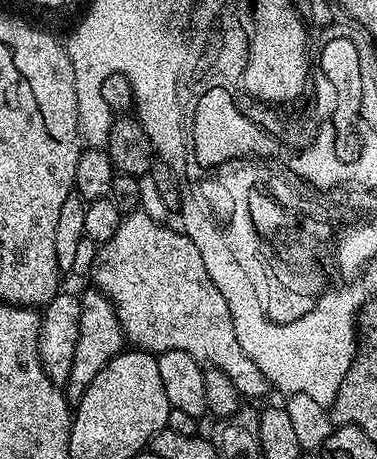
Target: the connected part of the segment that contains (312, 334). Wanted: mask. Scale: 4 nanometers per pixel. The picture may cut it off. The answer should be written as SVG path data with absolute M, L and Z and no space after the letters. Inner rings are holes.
M184 199L179 205L180 212L180 231L184 232L187 238L191 238L191 242L195 242L195 247L199 249L199 254L203 258L203 266L207 270L207 274L211 274L211 282L215 282L219 294L223 294L223 298L231 310L231 318L235 322L235 338L239 338L239 346L243 346L243 354L247 354L247 358L252 364L259 366L261 373L276 391L278 388L279 391L285 392L284 394L308 394L315 402L319 402L319 406L328 408L335 402L335 398L339 394L339 386L343 386L343 378L347 378L347 370L351 370L353 359L357 353L359 332L356 328L356 317L348 316L345 313L351 307L351 301L338 291L331 296L328 308L320 306L317 309L317 316L307 316L300 319L298 323L288 323L284 327L268 323L254 314L245 316L245 306L247 310L245 283L235 261L233 261L233 256L229 255L229 251L226 249L226 243L222 242L221 236L217 236L213 224L207 223L210 213L202 205L196 202L187 202Z

